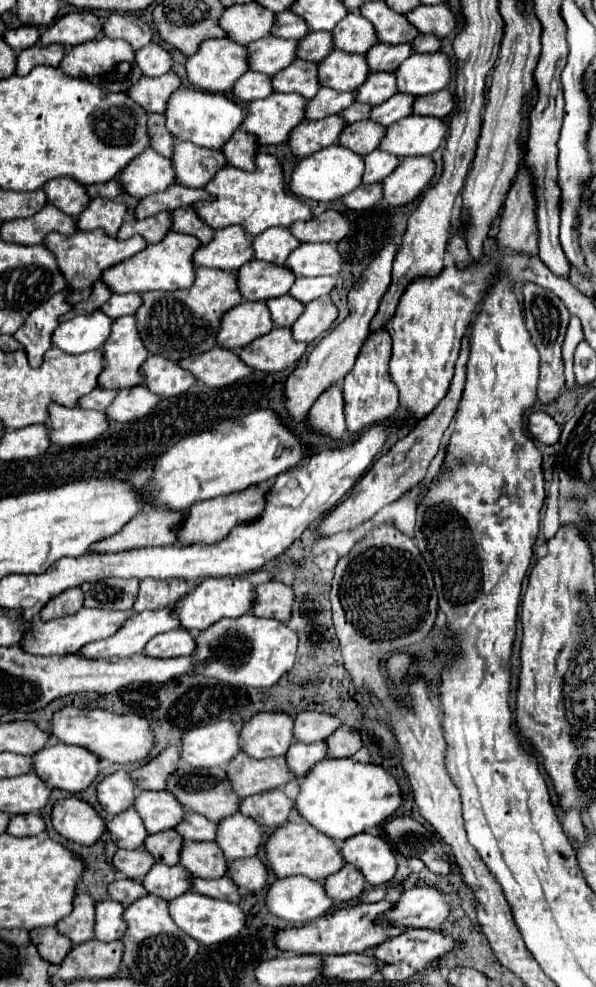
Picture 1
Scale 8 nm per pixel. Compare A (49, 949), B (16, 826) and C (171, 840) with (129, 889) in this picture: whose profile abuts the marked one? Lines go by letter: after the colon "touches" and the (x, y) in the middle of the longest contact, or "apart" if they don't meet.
A: apart
B: apart
C: apart

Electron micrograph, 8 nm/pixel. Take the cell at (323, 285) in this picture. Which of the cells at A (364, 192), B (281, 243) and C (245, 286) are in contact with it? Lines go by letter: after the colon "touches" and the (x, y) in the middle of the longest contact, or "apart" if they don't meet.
A: apart
B: apart
C: touches (291, 286)

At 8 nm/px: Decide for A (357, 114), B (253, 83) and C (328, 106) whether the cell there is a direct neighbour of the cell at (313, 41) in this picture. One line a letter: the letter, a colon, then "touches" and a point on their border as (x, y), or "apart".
A: apart
B: apart
C: apart

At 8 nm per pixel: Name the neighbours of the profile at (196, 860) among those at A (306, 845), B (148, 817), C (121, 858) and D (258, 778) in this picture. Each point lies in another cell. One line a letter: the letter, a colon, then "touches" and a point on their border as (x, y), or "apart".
A: apart
B: apart
C: apart
D: apart

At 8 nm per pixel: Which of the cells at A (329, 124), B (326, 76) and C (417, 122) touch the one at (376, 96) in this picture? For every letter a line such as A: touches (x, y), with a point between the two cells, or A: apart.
A: apart
B: touches (363, 82)
C: apart

